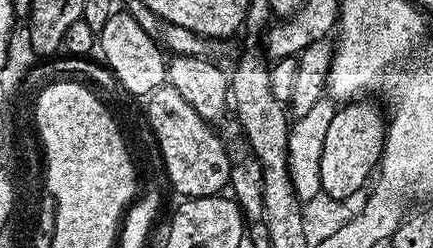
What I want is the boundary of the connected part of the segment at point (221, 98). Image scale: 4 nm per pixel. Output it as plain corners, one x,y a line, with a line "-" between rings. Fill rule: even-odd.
173,55
166,64
166,78
169,85
178,90
184,101
193,106
194,110
208,124
219,130
218,135
225,143
231,161
248,158
250,149
243,141
241,122
230,113
230,78
211,59
207,57
-
236,143
240,144
236,144

